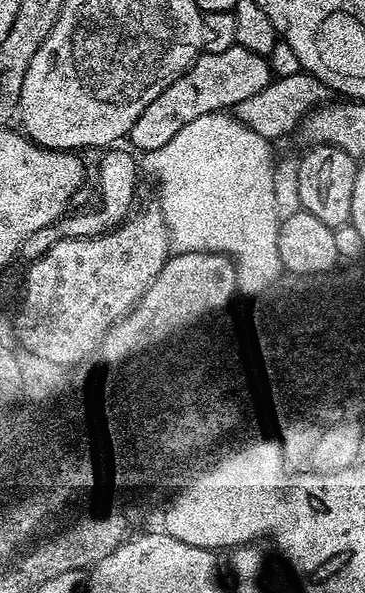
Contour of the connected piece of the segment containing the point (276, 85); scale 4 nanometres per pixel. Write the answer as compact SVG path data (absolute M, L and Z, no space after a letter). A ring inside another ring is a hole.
M299 71L287 77L275 76L264 87L264 91L256 91L252 99L244 99L244 103L235 105L232 113L239 121L244 122L256 135L260 135L265 141L277 142L277 137L282 137L285 133L297 130L305 121L306 116L314 112L315 109L327 104L331 100L332 91L320 79L313 77L311 73Z

